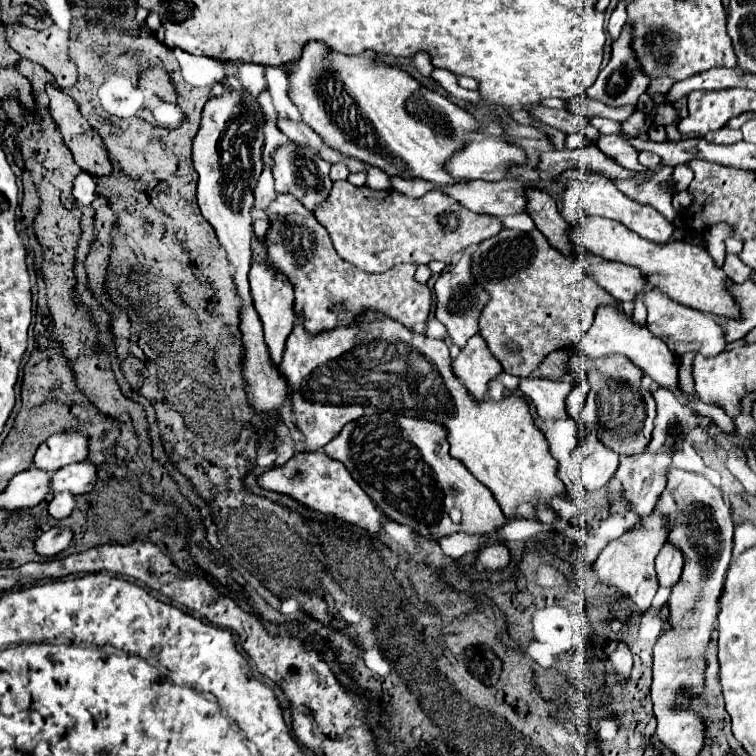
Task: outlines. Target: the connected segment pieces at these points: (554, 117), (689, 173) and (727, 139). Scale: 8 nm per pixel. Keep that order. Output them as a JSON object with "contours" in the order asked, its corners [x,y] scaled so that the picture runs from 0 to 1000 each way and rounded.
{"contours":[[[[705,140],[700,146],[700,153],[710,161],[718,161],[745,177],[766,177],[774,167],[779,167],[779,159],[771,153],[761,153],[753,146],[731,146],[721,140]]],[[[898,217],[898,220],[893,220],[890,238],[893,238],[890,254],[901,254],[901,251],[906,251],[906,249],[914,243],[914,238],[917,238],[917,225],[914,225],[909,217]]],[[[956,169],[948,175],[935,175],[933,185],[940,190],[975,190],[980,185],[980,172],[967,172],[967,169]]]]}

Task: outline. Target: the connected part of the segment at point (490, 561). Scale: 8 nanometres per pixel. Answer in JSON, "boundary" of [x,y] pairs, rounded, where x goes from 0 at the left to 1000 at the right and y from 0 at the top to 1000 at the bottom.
{"boundary":[[[642,720],[634,728],[631,746],[636,751],[644,751],[644,754],[660,754],[660,751],[673,746],[673,728],[663,720]]]}

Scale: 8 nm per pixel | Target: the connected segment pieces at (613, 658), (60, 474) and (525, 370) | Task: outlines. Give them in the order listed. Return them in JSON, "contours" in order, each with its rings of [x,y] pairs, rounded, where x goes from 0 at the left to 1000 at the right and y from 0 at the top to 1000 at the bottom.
{"contours":[[[[803,849],[800,870],[806,870],[806,876],[811,878],[811,892],[816,902],[824,902],[832,894],[835,878],[837,878],[832,854],[827,849]]],[[[120,608],[91,614],[70,624],[70,651],[94,648],[97,653],[115,653],[128,638],[128,616]]],[[[668,302],[655,315],[636,320],[626,333],[626,365],[649,389],[647,402],[634,418],[634,442],[642,444],[649,466],[663,476],[665,489],[687,500],[702,497],[726,466],[753,455],[766,455],[784,429],[790,402],[821,402],[790,378],[790,373],[771,357],[771,349],[755,349],[753,341],[729,328],[713,304],[687,307]]]]}

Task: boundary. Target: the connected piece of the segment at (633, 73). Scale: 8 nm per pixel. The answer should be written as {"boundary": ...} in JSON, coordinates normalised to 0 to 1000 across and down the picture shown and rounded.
{"boundary":[[[829,29],[819,45],[819,50],[811,56],[811,69],[808,69],[808,79],[803,82],[803,87],[792,95],[792,103],[787,106],[787,111],[776,119],[779,127],[806,138],[806,140],[827,140],[827,138],[843,138],[845,127],[856,119],[858,114],[858,101],[851,95],[840,69],[837,69],[837,29]]]}

